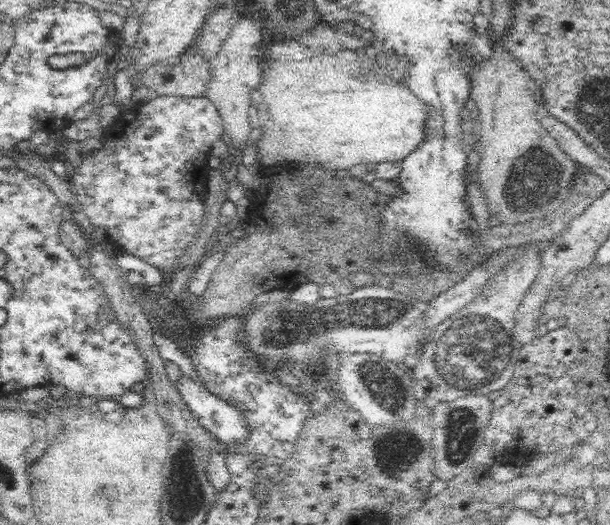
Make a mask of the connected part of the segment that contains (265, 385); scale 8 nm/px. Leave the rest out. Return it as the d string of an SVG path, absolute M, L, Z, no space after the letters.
M243 314L239 316L224 316L224 320L217 325L217 330L208 331L201 336L197 345L193 348L186 348L183 351L190 358L195 366L198 378L203 380L205 389L212 394L219 396L228 404L233 405L245 415L245 419L249 421L249 436L243 444L233 444L229 447L236 454L248 454L248 456L256 456L258 458L257 484L255 484L255 495L259 499L259 503L263 506L266 501L266 492L268 491L265 482L271 482L281 470L283 462L286 462L291 454L293 454L296 440L303 428L305 419L311 416L311 408L307 405L307 400L299 394L294 394L292 390L281 384L280 378L275 370L266 368L259 363L257 356L251 356L249 349L245 343L245 318Z

